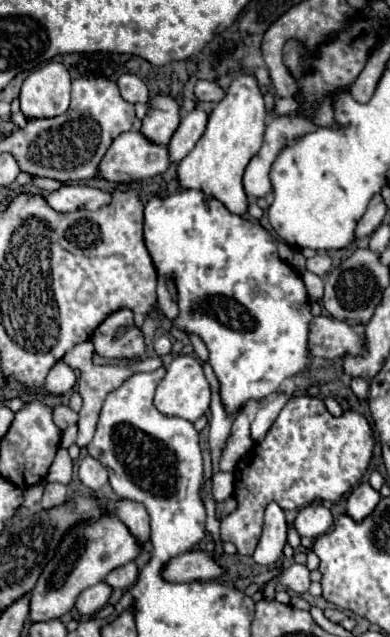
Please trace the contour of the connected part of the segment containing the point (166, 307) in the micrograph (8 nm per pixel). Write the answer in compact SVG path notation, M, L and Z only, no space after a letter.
M162 276L158 278L158 306L164 312L164 316L168 316L168 318L176 318L178 316L178 306L170 298L170 294L166 290L166 280Z

